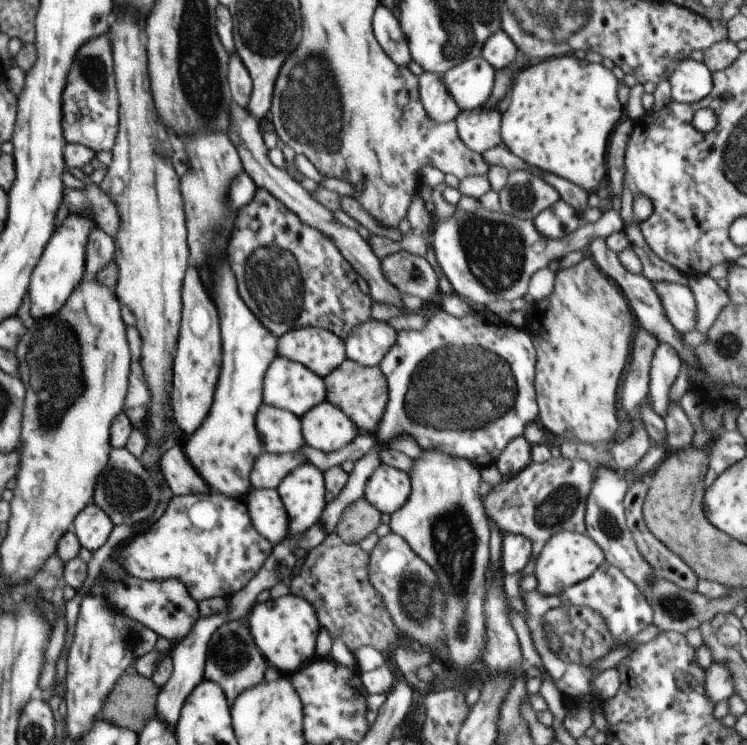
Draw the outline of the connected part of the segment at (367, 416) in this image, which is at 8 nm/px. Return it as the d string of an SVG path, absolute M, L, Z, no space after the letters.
M347 359L337 370L330 372L324 382L327 402L342 410L358 430L363 433L377 433L389 400L388 384L379 366L361 366Z

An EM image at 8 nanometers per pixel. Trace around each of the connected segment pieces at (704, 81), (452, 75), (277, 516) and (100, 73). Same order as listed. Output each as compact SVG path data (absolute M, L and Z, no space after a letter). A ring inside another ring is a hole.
M691 58L682 60L668 80L672 85L672 99L678 103L695 104L713 88L712 73L706 64Z
M478 56L450 68L443 75L444 84L462 112L473 112L490 98L496 72L490 62Z
M251 489L243 498L254 529L273 545L283 543L288 517L277 490Z
M106 34L92 38L78 50L66 81L62 94L63 138L67 143L86 146L94 153L112 151L118 135L120 106L112 70L112 42Z

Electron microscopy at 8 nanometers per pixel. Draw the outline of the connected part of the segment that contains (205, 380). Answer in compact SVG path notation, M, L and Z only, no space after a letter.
M196 266L186 270L182 288L182 324L178 336L178 350L173 361L173 381L170 395L172 417L182 432L192 435L210 412L218 374L222 369L222 340L218 326L218 310L208 298Z

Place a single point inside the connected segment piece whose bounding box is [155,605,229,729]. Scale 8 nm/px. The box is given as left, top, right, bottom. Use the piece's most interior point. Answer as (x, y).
(188, 655)

